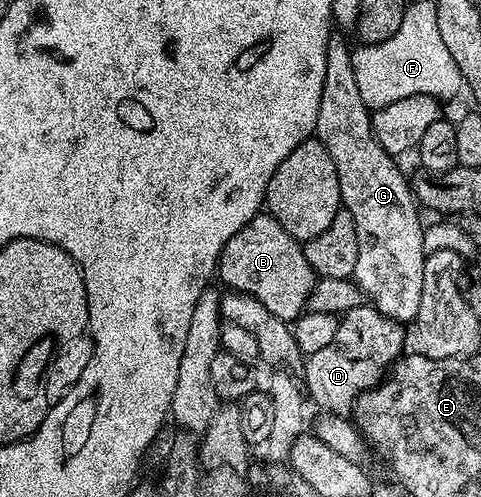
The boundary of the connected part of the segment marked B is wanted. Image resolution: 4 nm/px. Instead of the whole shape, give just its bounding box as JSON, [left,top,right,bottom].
[218,212,318,324]

